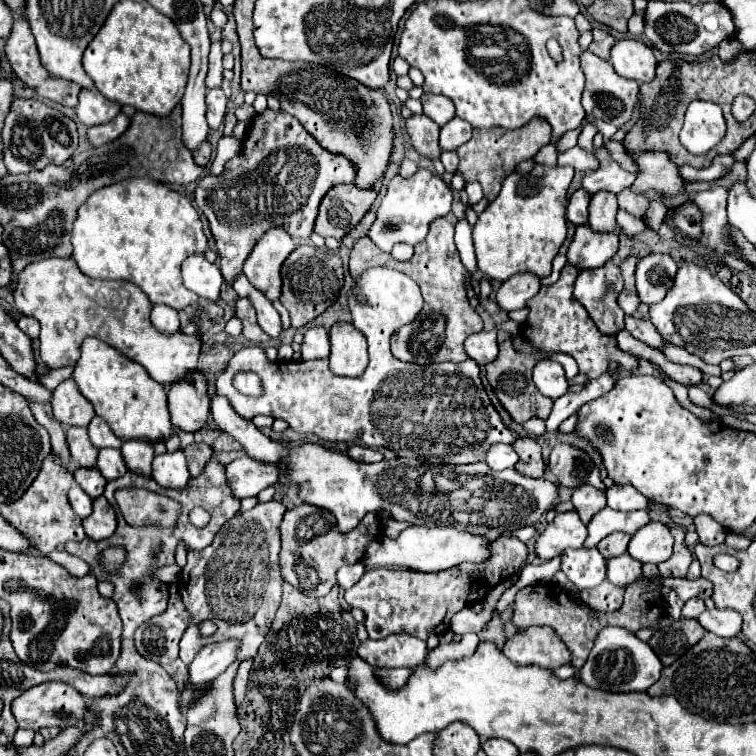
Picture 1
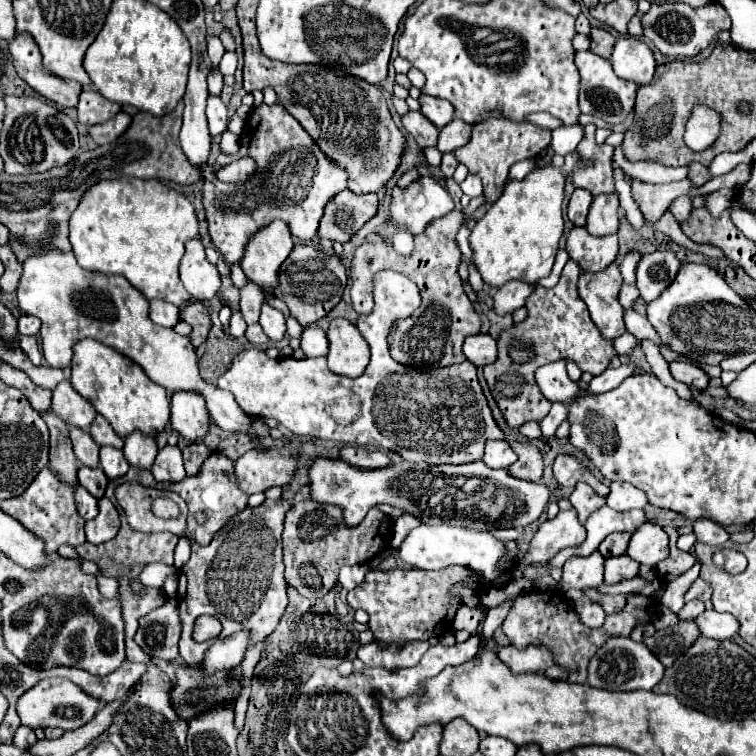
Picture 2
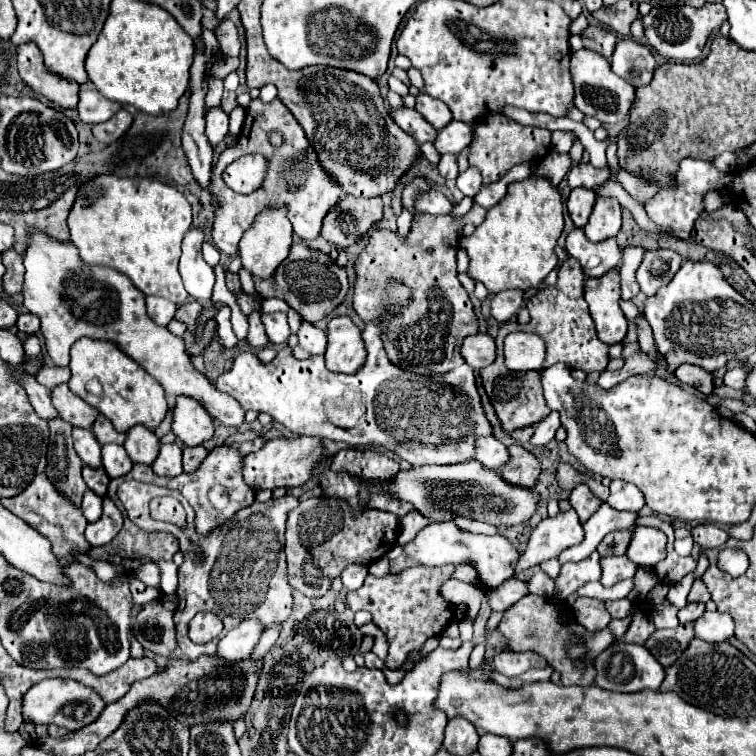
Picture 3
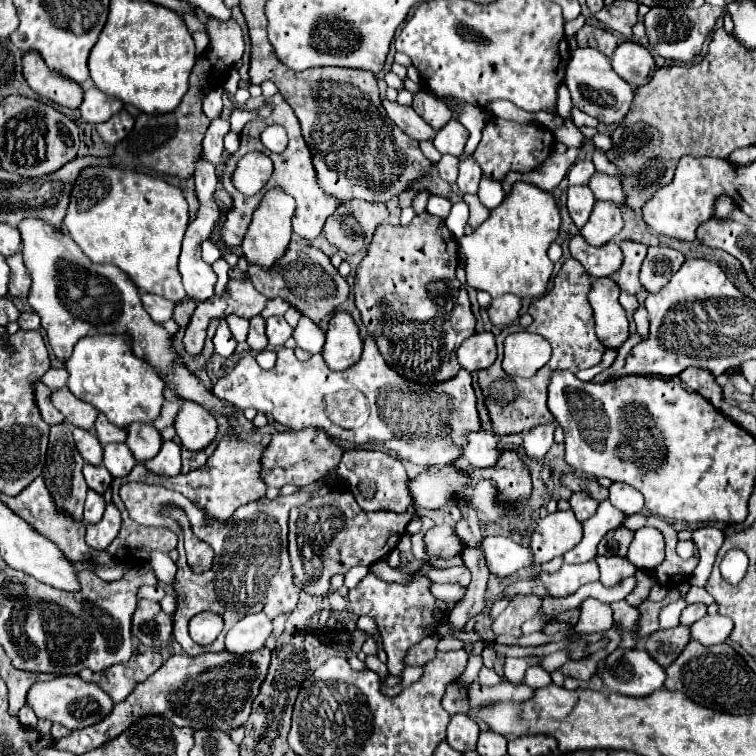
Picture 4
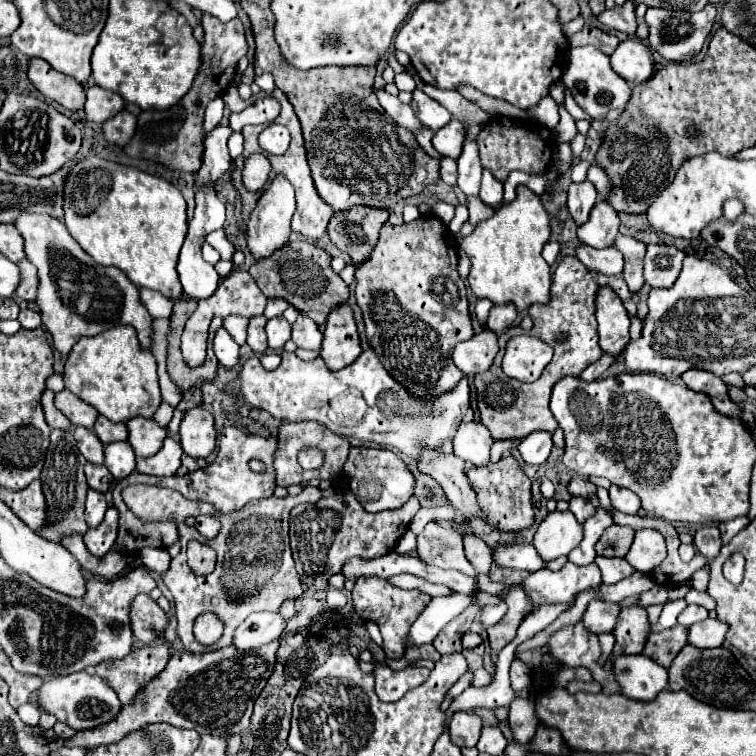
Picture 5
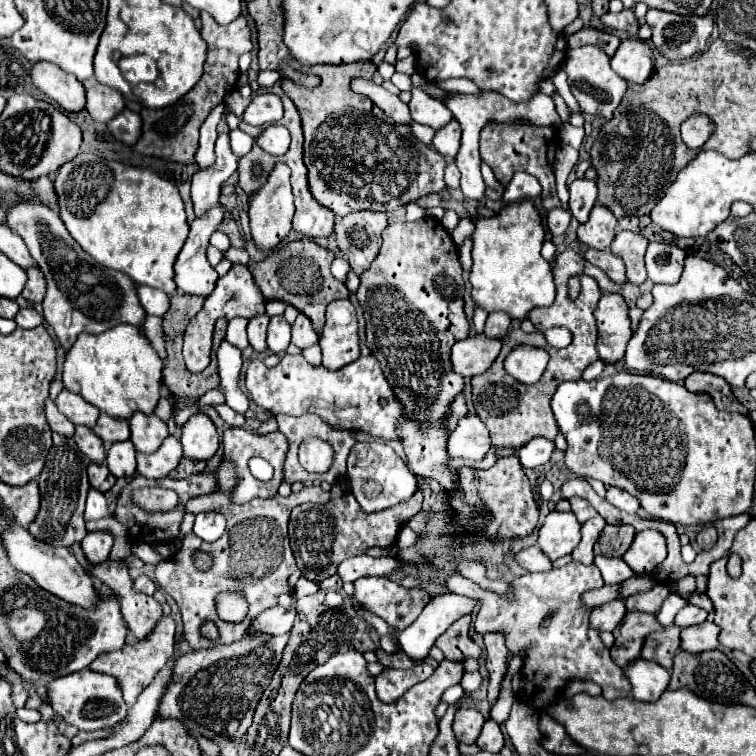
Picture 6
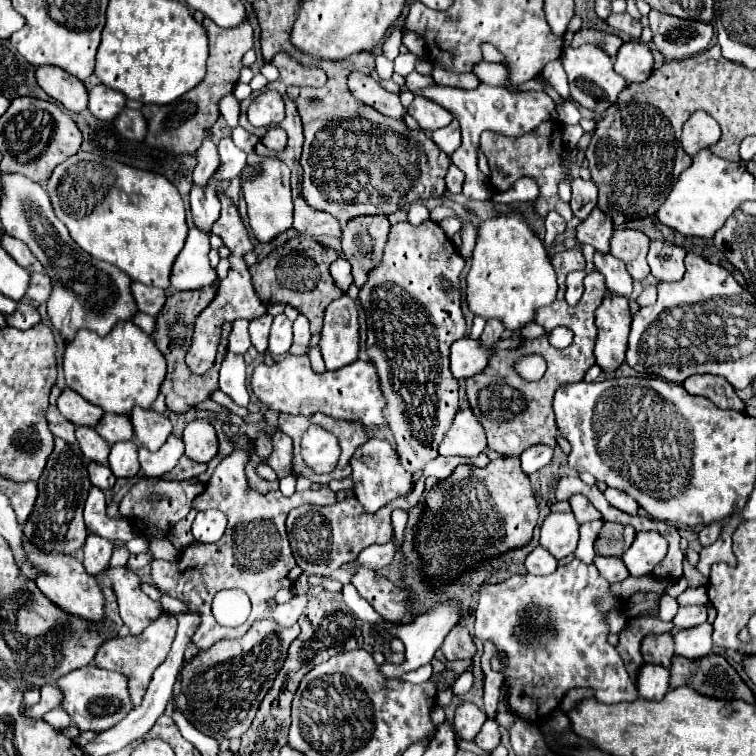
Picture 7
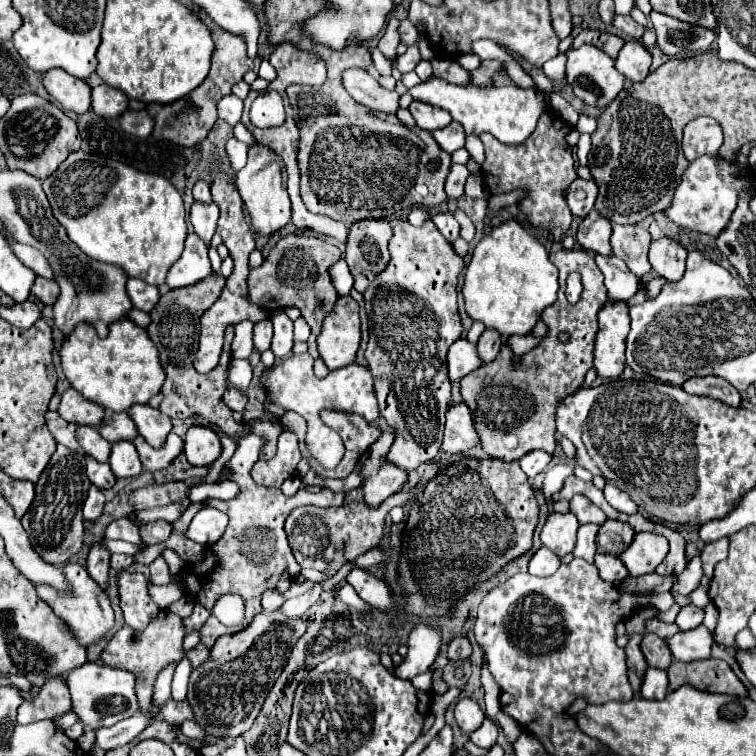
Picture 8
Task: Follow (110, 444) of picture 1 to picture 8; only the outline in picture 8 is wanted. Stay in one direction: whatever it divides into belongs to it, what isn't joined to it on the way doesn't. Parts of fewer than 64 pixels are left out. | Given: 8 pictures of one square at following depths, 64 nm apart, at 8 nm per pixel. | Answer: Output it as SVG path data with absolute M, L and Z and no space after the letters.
M108 412L102 420L102 424L98 426L98 432L102 434L102 438L106 438L110 444L120 442L114 438L126 438L126 440L134 440L138 436L138 430L132 422L132 418L128 416L128 412Z

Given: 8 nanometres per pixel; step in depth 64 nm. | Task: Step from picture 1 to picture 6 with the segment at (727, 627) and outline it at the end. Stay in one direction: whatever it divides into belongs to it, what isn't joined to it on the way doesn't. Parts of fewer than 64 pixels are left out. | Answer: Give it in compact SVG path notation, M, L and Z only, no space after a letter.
M702 622L696 626L688 626L682 630L682 650L688 652L704 652L718 648L718 636L720 636L720 626L714 622Z

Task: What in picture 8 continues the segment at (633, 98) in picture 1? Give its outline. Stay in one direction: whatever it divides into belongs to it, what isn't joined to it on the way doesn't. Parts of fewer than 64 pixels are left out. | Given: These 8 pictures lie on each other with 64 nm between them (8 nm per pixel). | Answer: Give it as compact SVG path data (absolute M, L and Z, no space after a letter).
M582 44L580 48L570 48L566 50L566 58L568 84L572 84L576 98L580 98L584 104L604 110L624 88L624 76L618 70L614 70L614 60L608 54L600 52L596 46Z

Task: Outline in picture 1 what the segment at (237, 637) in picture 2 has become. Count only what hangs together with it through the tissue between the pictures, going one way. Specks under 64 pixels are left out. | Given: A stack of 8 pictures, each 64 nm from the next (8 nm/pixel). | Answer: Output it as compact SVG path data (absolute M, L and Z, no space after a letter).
M228 640L222 644L208 644L190 662L186 682L192 686L206 684L208 680L222 674L234 660L236 660L236 642Z

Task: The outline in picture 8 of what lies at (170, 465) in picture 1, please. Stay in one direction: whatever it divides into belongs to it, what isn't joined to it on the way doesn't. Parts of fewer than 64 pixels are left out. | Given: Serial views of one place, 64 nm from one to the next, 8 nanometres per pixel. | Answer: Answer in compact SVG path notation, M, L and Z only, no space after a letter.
M174 432L168 434L168 440L162 448L152 448L148 446L140 436L134 440L136 448L138 448L138 454L140 454L140 462L146 470L150 472L158 472L158 470L164 470L168 468L174 458L184 450L184 442L180 436L176 436Z

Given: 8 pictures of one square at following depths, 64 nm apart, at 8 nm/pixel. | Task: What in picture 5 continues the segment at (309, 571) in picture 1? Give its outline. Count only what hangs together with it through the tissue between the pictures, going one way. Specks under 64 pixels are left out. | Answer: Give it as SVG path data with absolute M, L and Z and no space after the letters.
M336 492L320 498L316 504L296 506L290 512L290 546L300 582L312 590L326 590L328 578L340 572L348 558L378 558L390 554L418 510L420 502L412 496L398 510L370 514L360 506L352 492Z

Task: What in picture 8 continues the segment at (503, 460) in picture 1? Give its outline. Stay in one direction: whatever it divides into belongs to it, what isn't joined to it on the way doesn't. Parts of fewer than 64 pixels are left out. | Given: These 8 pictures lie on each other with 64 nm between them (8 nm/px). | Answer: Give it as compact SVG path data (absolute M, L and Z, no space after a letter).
M466 404L452 406L452 410L448 410L446 432L444 432L440 452L444 452L444 454L458 454L458 452L468 454L476 446L480 446L480 436L474 428L474 420L472 420L468 406Z

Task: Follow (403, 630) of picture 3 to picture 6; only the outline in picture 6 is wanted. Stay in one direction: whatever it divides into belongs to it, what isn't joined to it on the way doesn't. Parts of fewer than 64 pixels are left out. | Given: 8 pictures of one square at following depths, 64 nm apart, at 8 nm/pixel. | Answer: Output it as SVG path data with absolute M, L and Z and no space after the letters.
M378 576L358 578L354 582L354 596L364 610L380 616L396 632L408 628L430 600L430 594L422 590L408 590Z

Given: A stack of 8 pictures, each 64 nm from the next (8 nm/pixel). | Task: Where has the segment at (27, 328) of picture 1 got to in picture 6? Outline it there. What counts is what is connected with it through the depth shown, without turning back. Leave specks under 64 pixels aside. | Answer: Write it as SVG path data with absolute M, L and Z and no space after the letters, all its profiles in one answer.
M20 308L20 312L16 314L14 320L16 320L16 324L20 328L36 328L36 326L40 326L44 322L42 316L34 308Z

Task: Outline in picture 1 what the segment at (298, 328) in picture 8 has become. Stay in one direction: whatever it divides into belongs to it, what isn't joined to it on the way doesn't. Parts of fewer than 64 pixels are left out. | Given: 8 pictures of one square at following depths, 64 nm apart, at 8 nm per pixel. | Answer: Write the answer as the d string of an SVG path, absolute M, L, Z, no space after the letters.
M310 326L304 332L302 342L302 360L316 360L316 358L328 358L330 354L330 338L328 330L324 326Z

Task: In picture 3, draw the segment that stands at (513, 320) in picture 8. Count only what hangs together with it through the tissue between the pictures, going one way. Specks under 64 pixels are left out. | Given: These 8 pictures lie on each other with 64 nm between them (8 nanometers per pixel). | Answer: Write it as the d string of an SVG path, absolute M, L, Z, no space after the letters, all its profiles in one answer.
M530 176L522 182L512 182L506 196L488 210L486 220L476 226L474 234L460 240L460 246L470 256L470 278L480 280L492 294L508 288L536 290L558 264L554 248L564 226L562 212L560 190L550 178Z

